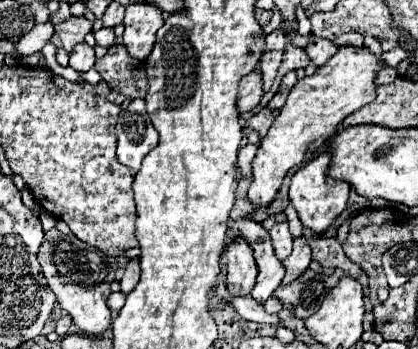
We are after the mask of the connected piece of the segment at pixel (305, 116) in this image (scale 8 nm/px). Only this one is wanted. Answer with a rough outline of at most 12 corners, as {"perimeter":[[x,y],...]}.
{"perimeter":[[344,44],[296,82],[258,146],[250,202],[268,206],[376,96],[386,62]]}

